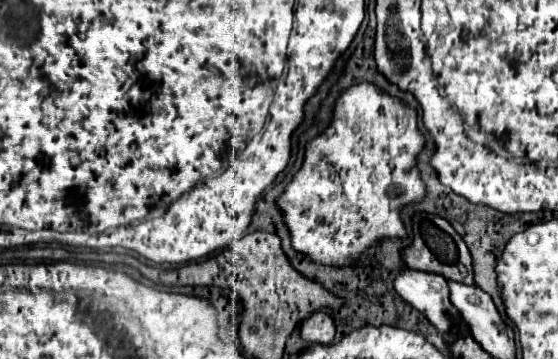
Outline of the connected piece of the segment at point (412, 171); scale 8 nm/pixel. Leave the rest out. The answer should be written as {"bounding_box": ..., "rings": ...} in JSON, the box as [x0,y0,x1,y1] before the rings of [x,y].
{"bounding_box":[276,84,424,266],"rings":[[[374,84],[348,88],[336,102],[332,124],[322,136],[308,144],[302,168],[276,202],[284,212],[286,226],[292,234],[292,246],[314,262],[346,266],[380,238],[404,238],[406,232],[398,210],[408,202],[422,200],[424,196],[424,184],[416,172],[416,156],[422,146],[424,136],[418,132],[416,112],[412,108],[380,92]]]}

